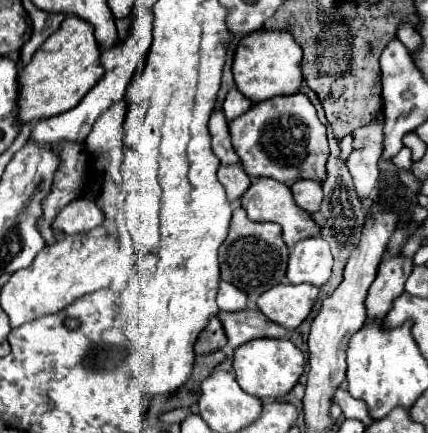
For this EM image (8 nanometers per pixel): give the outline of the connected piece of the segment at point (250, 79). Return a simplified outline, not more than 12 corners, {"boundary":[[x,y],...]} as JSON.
{"boundary":[[286,31],[240,39],[232,75],[260,103],[302,85],[302,49]]}

